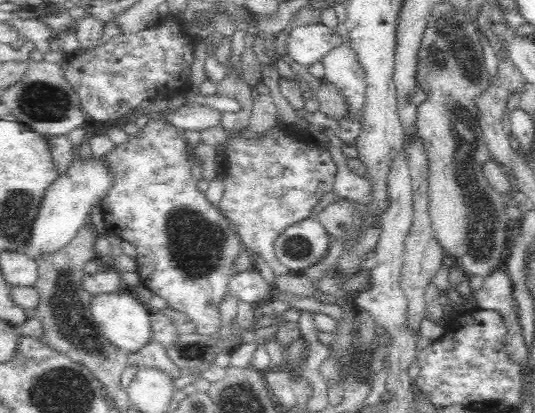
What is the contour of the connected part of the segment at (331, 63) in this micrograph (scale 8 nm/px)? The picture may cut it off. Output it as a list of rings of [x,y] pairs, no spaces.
[[[347,44],[331,49],[321,59],[326,83],[334,85],[348,100],[350,117],[358,115],[365,99],[365,73],[356,52]]]

